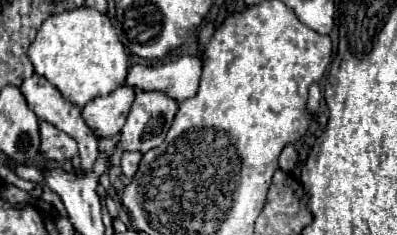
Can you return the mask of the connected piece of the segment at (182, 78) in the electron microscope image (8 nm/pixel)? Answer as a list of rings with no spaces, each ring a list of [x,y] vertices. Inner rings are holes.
[[[185,55],[177,61],[159,67],[133,65],[127,75],[127,85],[143,91],[163,91],[175,101],[185,101],[197,95],[201,79],[201,57]]]

